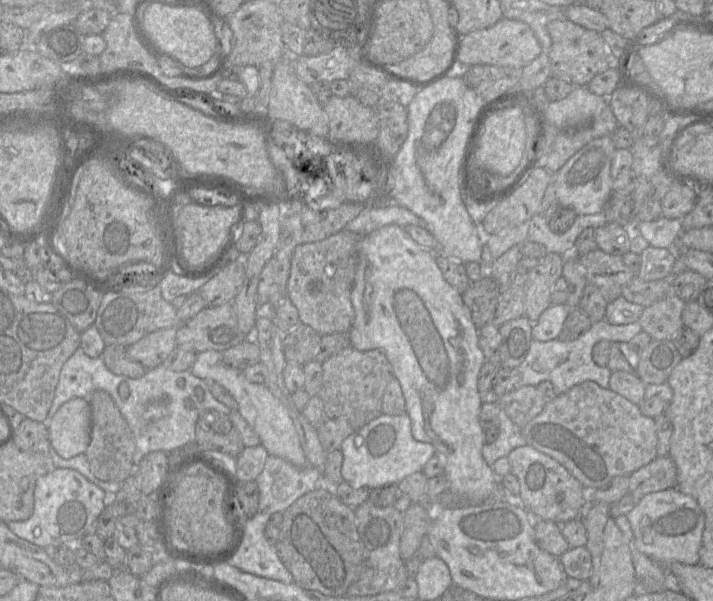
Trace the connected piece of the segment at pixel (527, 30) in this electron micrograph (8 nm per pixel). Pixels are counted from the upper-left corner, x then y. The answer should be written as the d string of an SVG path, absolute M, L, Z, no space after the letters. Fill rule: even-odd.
M502 17L488 28L475 30L463 36L458 57L459 71L461 67L480 64L525 67L541 53L541 45L528 24Z

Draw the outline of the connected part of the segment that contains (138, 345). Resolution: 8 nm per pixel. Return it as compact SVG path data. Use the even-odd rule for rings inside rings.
M177 327L162 328L140 338L126 346L127 356L146 369L163 363L169 353L176 347Z

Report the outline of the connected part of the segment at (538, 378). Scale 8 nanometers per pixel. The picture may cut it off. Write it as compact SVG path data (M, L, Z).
M603 319L593 323L585 334L570 342L564 342L560 339L542 342L532 338L528 354L518 367L520 372L519 387L526 385L537 386L542 381L550 381L553 384L556 396L586 381L595 382L600 387L608 389L612 372L608 367L600 367L595 364L592 358L593 346L601 340L607 340L611 343L628 343L641 331L642 327L638 322L626 325L612 325Z

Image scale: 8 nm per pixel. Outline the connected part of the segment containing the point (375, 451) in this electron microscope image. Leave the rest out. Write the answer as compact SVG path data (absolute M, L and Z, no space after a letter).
M407 413L382 414L362 428L354 431L341 444L343 453L341 474L343 481L353 488L370 490L397 484L412 473L422 471L436 453L431 443L417 441L411 433L411 420Z

